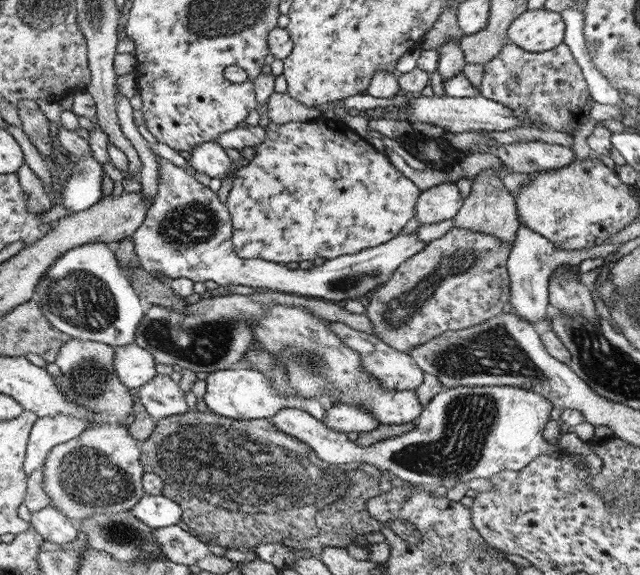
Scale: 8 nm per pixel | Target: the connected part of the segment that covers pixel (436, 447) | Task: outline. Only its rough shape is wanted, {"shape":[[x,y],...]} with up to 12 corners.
{"shape":[[458,386],[368,448],[303,410],[270,418],[334,466],[450,489],[541,455],[552,403]]}

